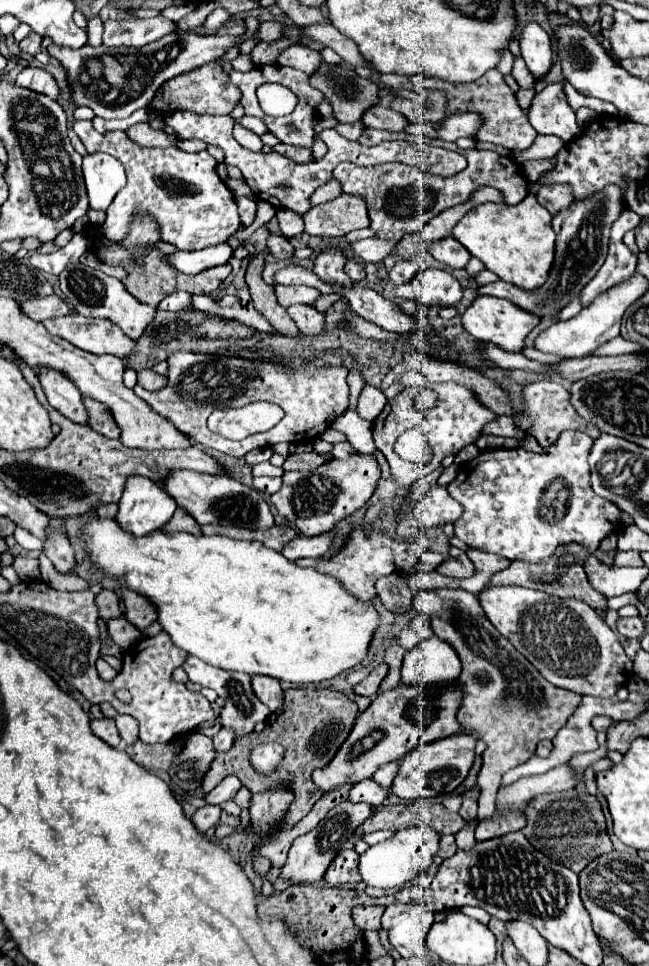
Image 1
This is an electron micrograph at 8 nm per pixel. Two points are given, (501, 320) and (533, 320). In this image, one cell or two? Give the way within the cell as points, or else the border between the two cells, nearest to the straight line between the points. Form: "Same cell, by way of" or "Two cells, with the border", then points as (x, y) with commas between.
Same cell, by way of (516, 320)

